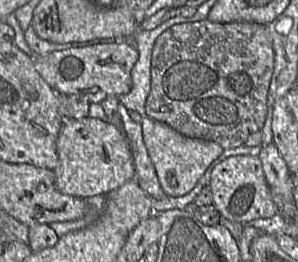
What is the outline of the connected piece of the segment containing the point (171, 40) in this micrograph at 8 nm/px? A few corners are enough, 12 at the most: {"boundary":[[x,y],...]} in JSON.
{"boundary":[[178,24],[147,117],[224,150],[269,111],[266,25]]}

